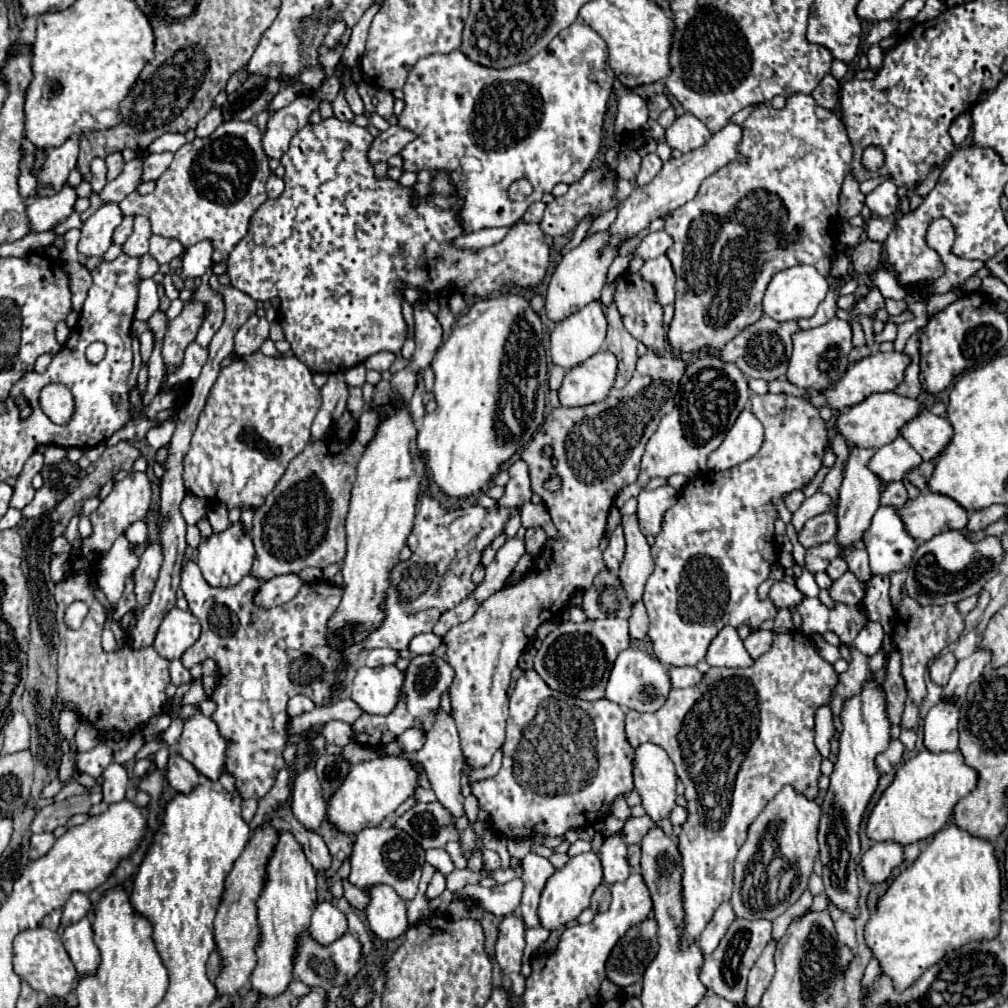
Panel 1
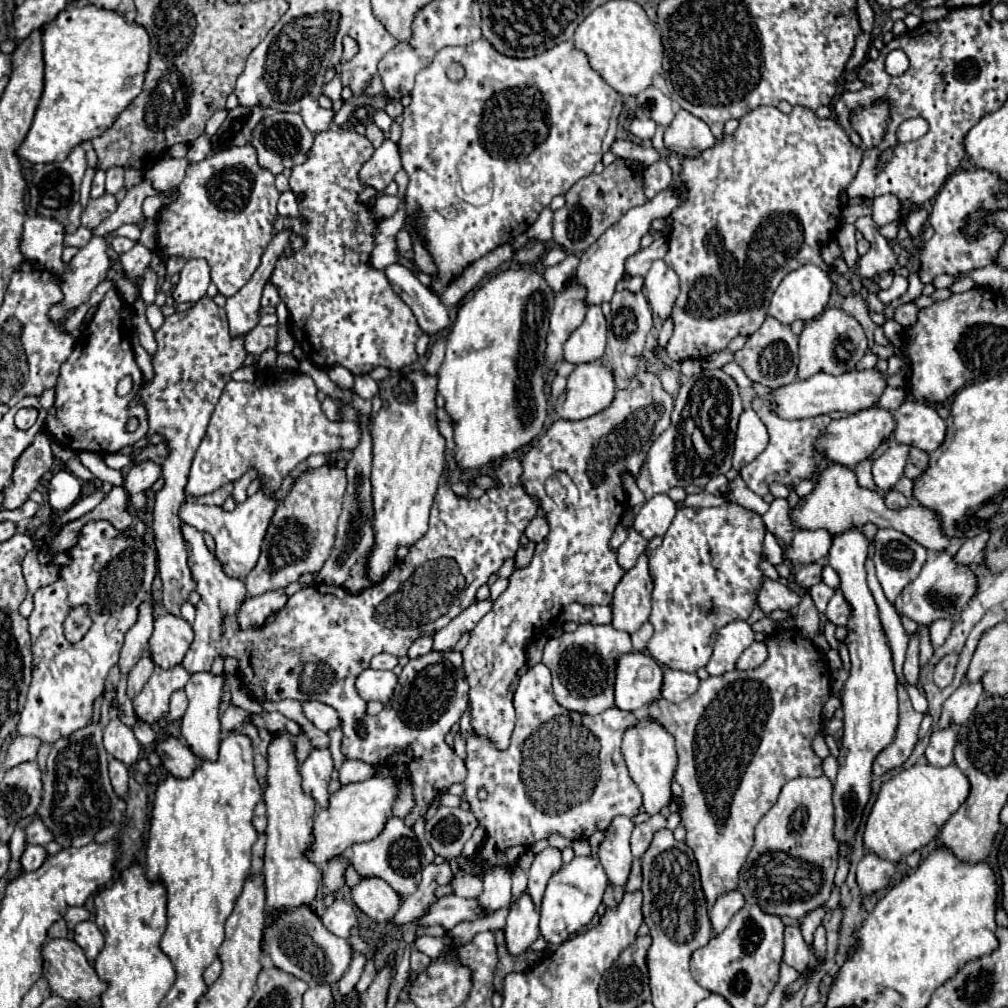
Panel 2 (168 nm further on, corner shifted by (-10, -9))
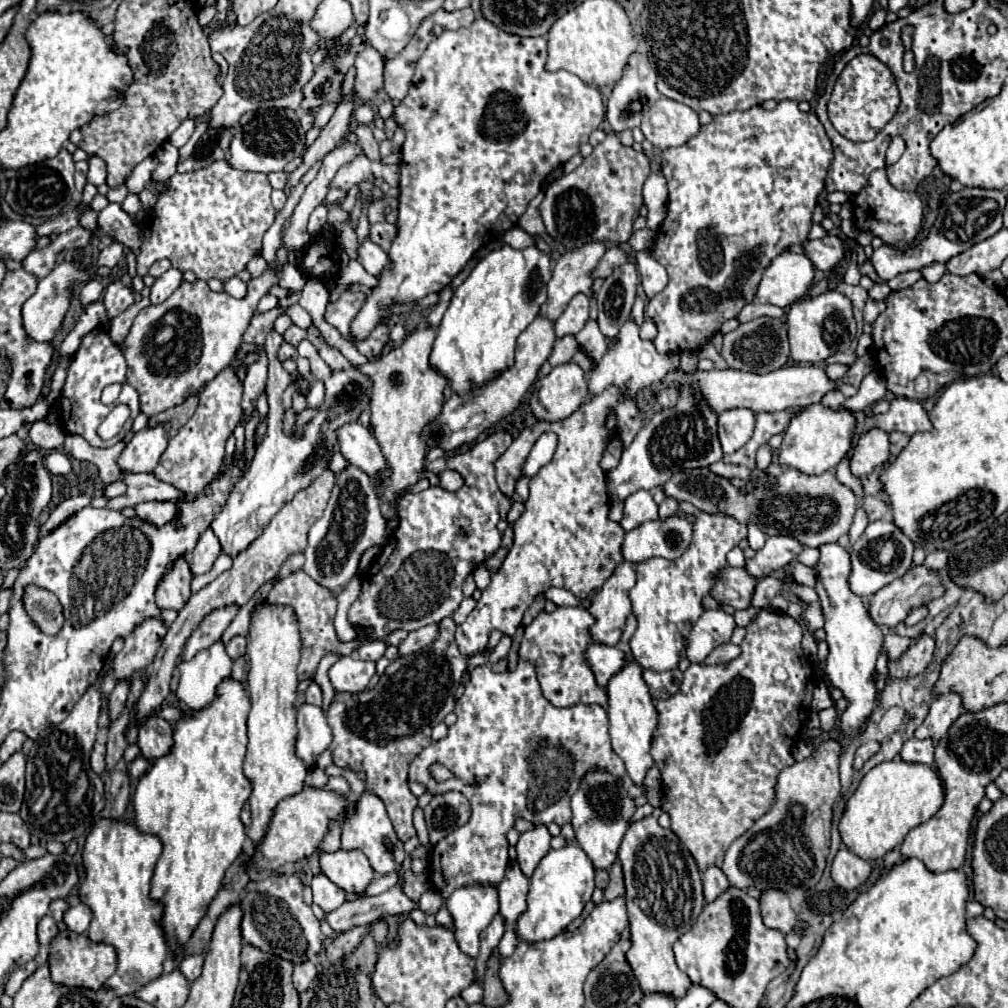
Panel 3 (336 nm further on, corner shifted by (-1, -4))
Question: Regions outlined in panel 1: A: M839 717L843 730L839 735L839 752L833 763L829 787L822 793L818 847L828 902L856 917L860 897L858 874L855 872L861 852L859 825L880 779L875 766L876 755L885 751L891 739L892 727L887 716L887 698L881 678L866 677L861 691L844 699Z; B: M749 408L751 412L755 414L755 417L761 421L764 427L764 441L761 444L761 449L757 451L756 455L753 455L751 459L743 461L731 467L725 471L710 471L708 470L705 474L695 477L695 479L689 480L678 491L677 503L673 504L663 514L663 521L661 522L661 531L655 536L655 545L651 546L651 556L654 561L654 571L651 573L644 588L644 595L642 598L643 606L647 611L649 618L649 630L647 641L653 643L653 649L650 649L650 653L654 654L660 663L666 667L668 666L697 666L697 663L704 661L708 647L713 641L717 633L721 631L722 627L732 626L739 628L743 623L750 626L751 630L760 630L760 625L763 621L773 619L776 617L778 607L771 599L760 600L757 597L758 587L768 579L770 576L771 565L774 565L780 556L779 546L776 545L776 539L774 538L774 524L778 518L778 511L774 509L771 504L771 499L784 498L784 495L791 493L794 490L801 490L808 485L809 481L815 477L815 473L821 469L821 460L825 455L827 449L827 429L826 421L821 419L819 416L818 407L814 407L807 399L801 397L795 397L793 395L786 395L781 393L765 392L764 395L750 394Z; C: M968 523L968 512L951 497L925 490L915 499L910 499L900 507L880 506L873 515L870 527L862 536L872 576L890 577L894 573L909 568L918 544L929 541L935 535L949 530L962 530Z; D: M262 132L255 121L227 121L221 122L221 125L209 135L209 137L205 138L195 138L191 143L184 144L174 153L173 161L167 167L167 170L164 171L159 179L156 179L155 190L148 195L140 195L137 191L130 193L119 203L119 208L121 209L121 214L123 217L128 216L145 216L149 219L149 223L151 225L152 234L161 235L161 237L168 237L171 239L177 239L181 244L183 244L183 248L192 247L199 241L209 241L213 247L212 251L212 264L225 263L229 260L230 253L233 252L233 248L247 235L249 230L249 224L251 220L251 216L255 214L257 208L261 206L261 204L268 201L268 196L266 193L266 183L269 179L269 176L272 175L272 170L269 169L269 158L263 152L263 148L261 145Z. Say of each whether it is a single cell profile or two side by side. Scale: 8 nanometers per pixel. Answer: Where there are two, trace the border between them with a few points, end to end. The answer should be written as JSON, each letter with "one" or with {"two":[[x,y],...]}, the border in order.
{"A":"one","B":"one","C":{"two":[[896,508],[896,513],[904,529],[918,543]]},"D":"one"}

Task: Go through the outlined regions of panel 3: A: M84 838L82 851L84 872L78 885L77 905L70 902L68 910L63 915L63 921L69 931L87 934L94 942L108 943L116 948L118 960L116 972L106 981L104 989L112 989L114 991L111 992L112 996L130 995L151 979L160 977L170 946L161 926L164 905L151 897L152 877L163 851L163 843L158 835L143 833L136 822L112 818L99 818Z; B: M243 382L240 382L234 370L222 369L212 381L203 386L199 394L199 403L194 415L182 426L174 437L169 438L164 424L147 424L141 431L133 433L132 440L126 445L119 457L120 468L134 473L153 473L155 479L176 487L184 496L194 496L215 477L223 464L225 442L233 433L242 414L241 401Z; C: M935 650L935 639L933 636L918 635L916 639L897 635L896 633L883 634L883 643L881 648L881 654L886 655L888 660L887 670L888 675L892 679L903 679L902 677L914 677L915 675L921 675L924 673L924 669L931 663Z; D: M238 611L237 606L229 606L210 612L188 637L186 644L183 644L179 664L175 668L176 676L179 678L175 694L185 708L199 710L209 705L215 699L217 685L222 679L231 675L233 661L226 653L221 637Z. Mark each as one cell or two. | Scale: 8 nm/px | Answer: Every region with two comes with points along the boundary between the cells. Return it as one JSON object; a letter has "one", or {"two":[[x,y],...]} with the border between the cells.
{"A":{"two":[[78,901],[83,902],[92,914],[86,927],[87,933]]},"B":{"two":[[169,438],[160,455],[152,472]]},"C":{"two":[[914,639],[897,657],[890,659]]},"D":{"two":[[220,639],[218,638],[207,647],[203,647],[191,658],[179,662]]}}

